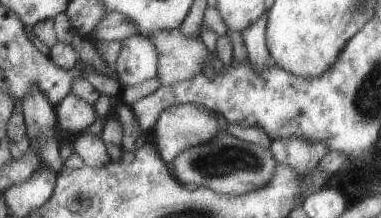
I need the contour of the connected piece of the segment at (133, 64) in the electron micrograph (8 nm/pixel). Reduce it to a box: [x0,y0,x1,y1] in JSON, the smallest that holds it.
[115,34,159,88]

